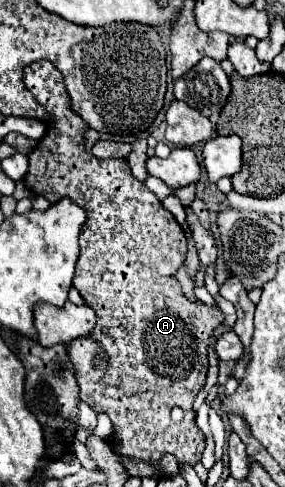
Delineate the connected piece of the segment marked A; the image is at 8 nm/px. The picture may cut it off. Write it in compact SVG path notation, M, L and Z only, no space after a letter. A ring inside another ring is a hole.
M43 60L31 64L23 78L29 92L53 118L47 122L47 132L35 150L27 154L29 168L23 182L33 196L43 196L51 204L69 198L87 214L79 238L81 256L77 260L73 286L79 290L85 304L97 312L97 326L85 340L73 340L67 346L79 380L79 398L95 412L105 412L111 418L115 432L109 442L115 444L115 452L135 460L153 462L155 466L159 458L169 452L177 456L179 464L195 464L201 460L205 438L195 426L193 400L205 384L209 334L223 322L223 314L219 308L195 304L183 296L181 286L175 280L175 270L185 262L187 240L173 214L131 174L125 160L99 160L85 150L85 132L89 126L73 112L61 72ZM173 406L183 410L185 416L181 422L171 420Z

